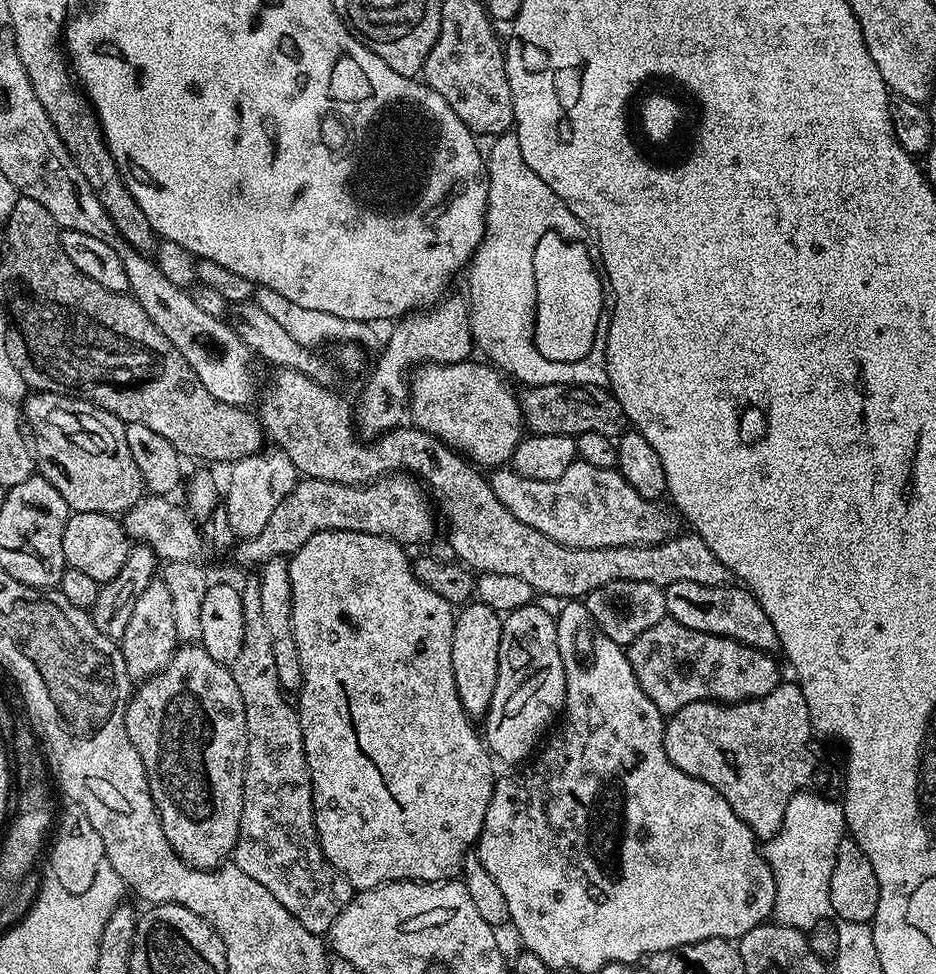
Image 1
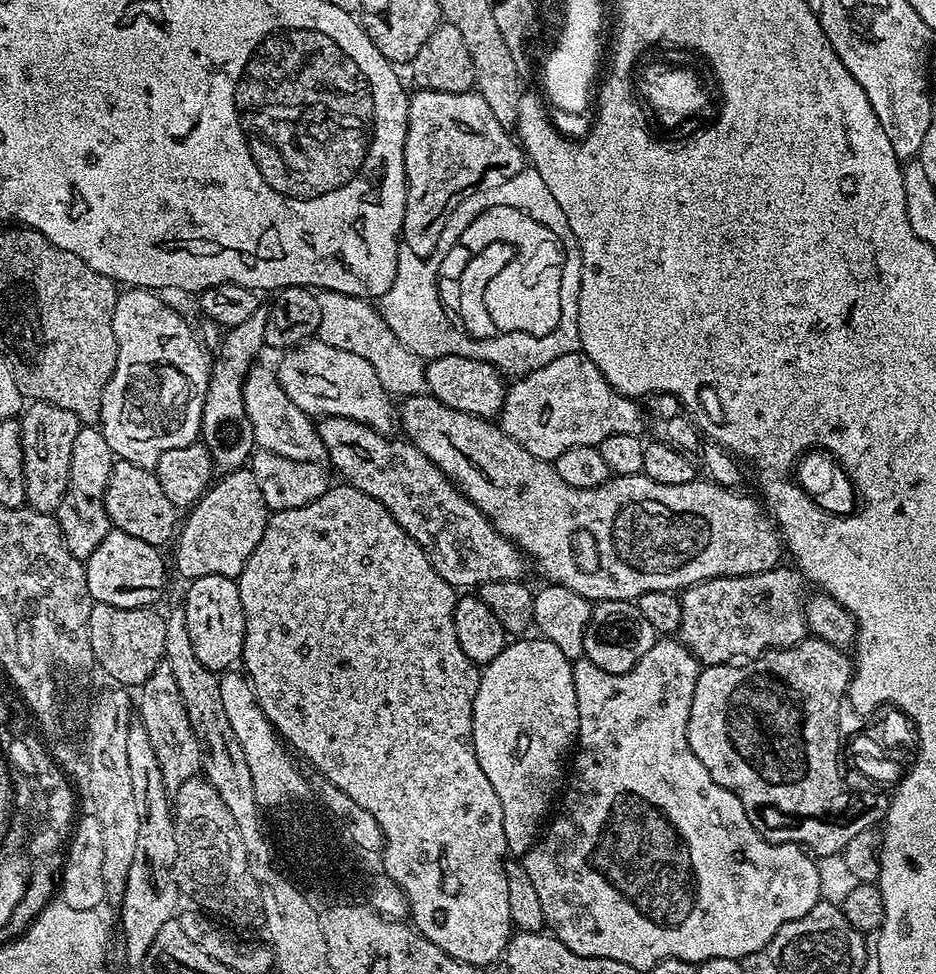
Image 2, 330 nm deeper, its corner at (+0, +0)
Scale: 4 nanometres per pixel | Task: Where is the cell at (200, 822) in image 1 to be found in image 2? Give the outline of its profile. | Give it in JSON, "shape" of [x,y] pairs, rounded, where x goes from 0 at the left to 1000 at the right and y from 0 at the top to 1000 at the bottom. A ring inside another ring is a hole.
{"shape":[[[205,797],[186,815],[186,837],[188,839],[188,880],[184,895],[193,917],[197,916],[205,924],[210,924],[219,937],[230,938],[236,946],[248,949],[269,949],[280,940],[280,918],[276,914],[276,906],[267,893],[267,885],[263,881],[263,869],[259,869],[259,856],[254,856],[254,848],[250,848],[250,836],[241,832],[241,823],[233,817],[233,811],[220,799]]]}

